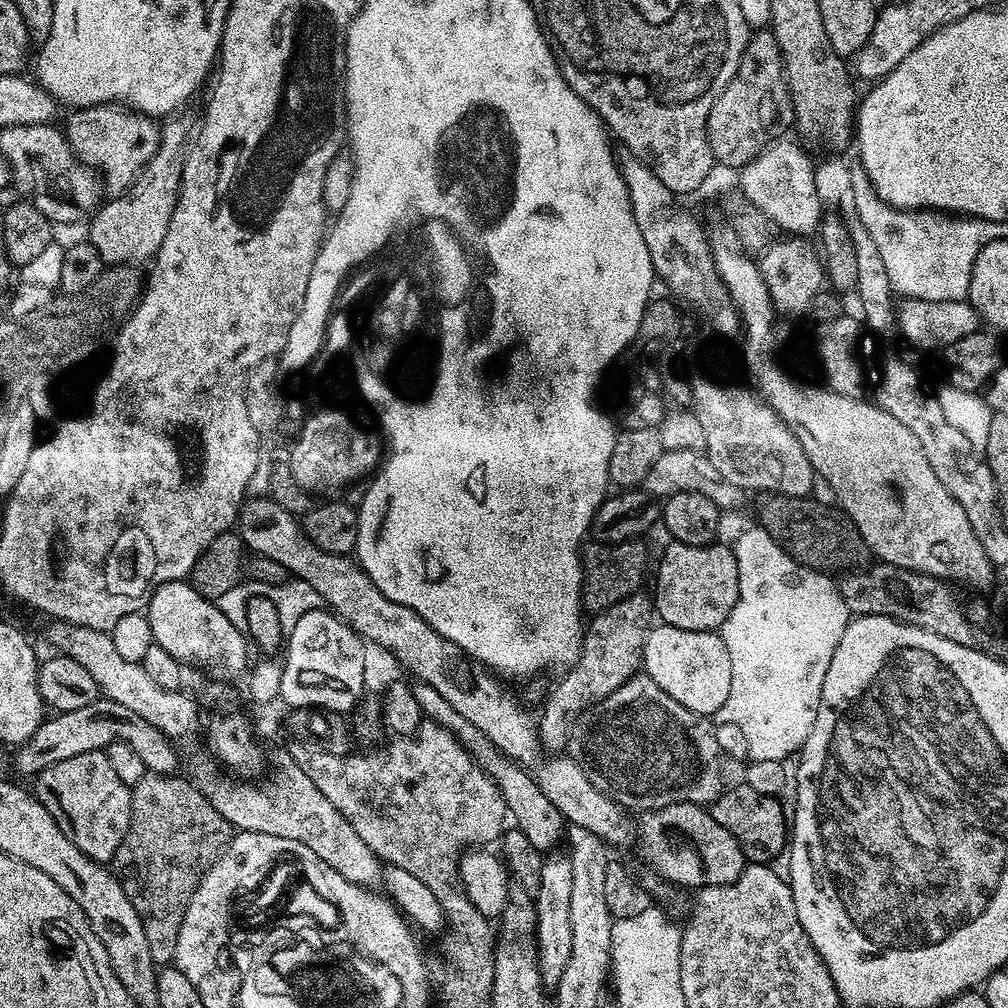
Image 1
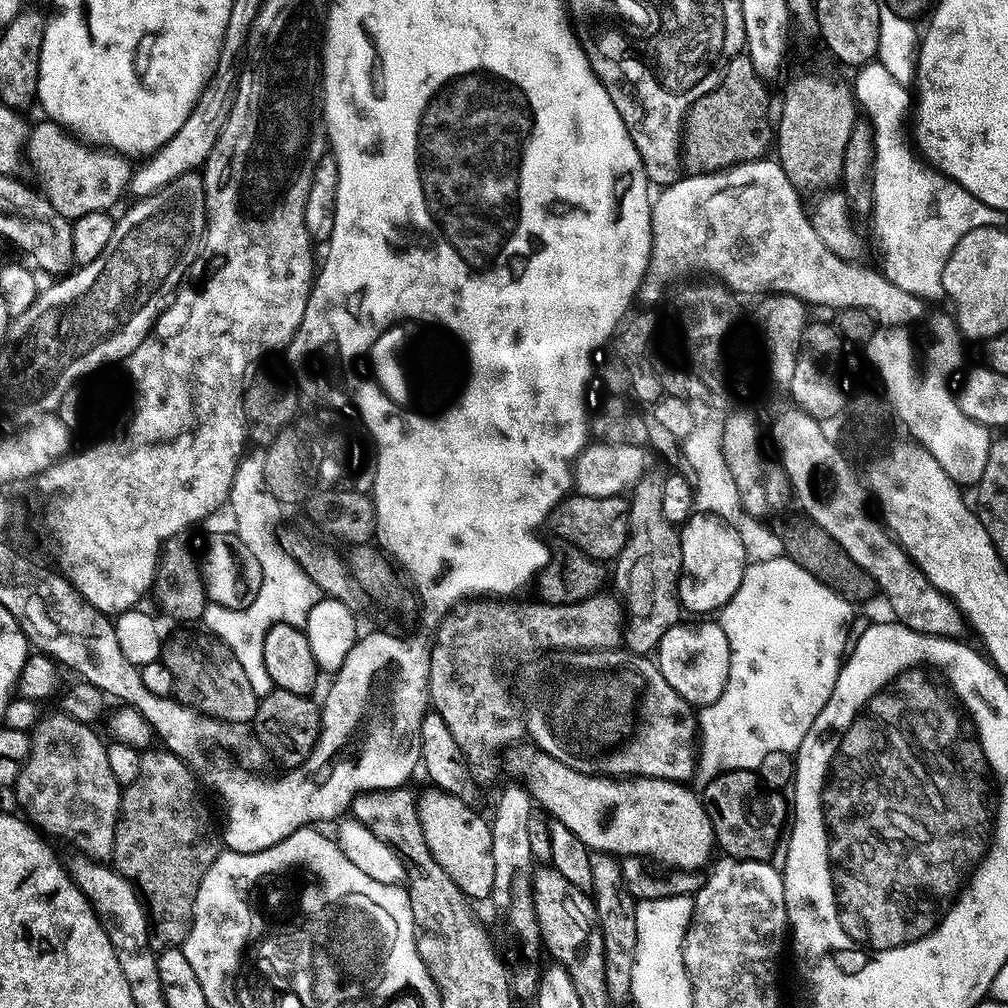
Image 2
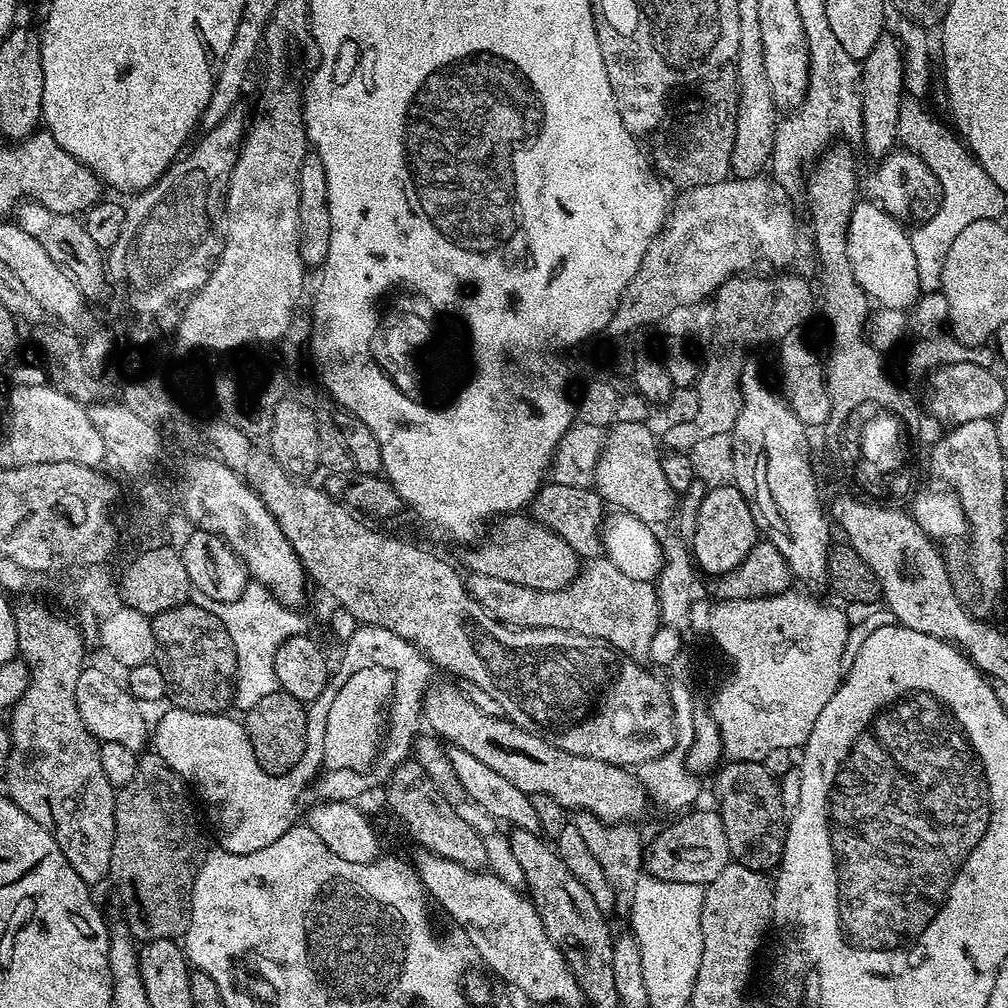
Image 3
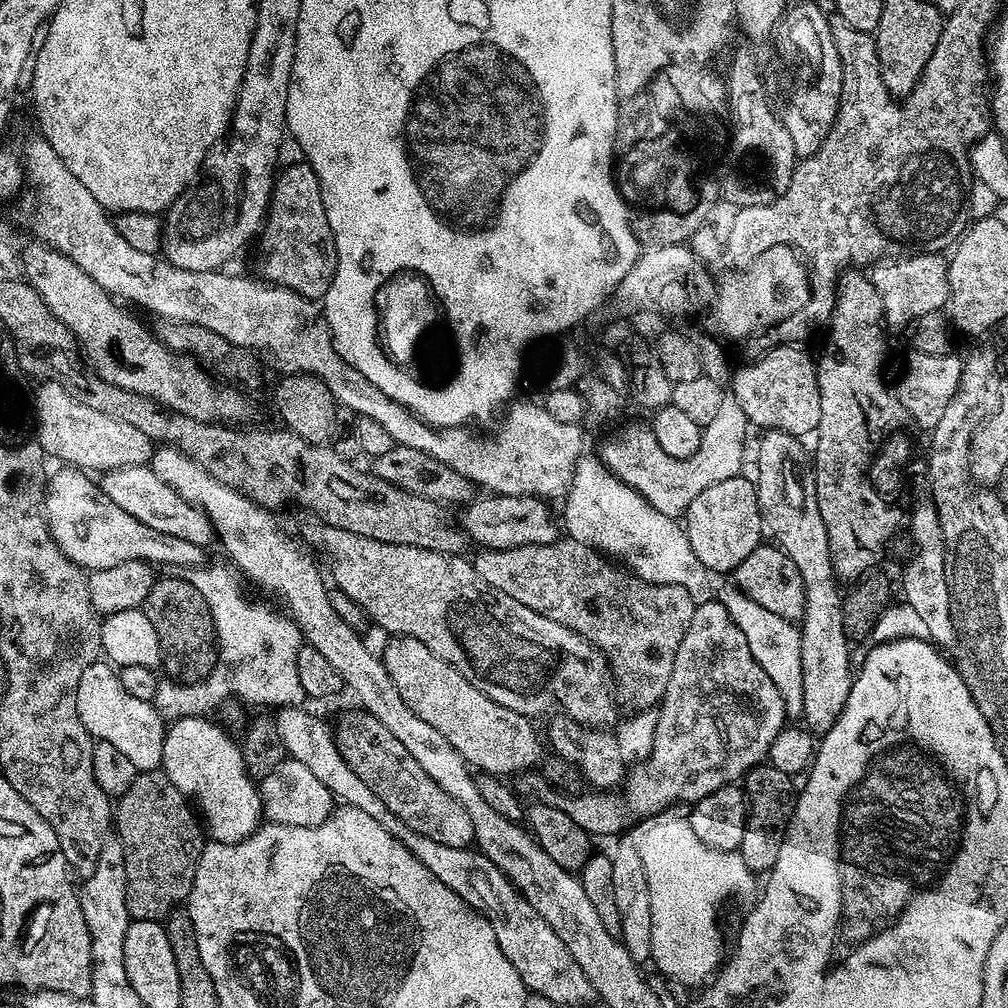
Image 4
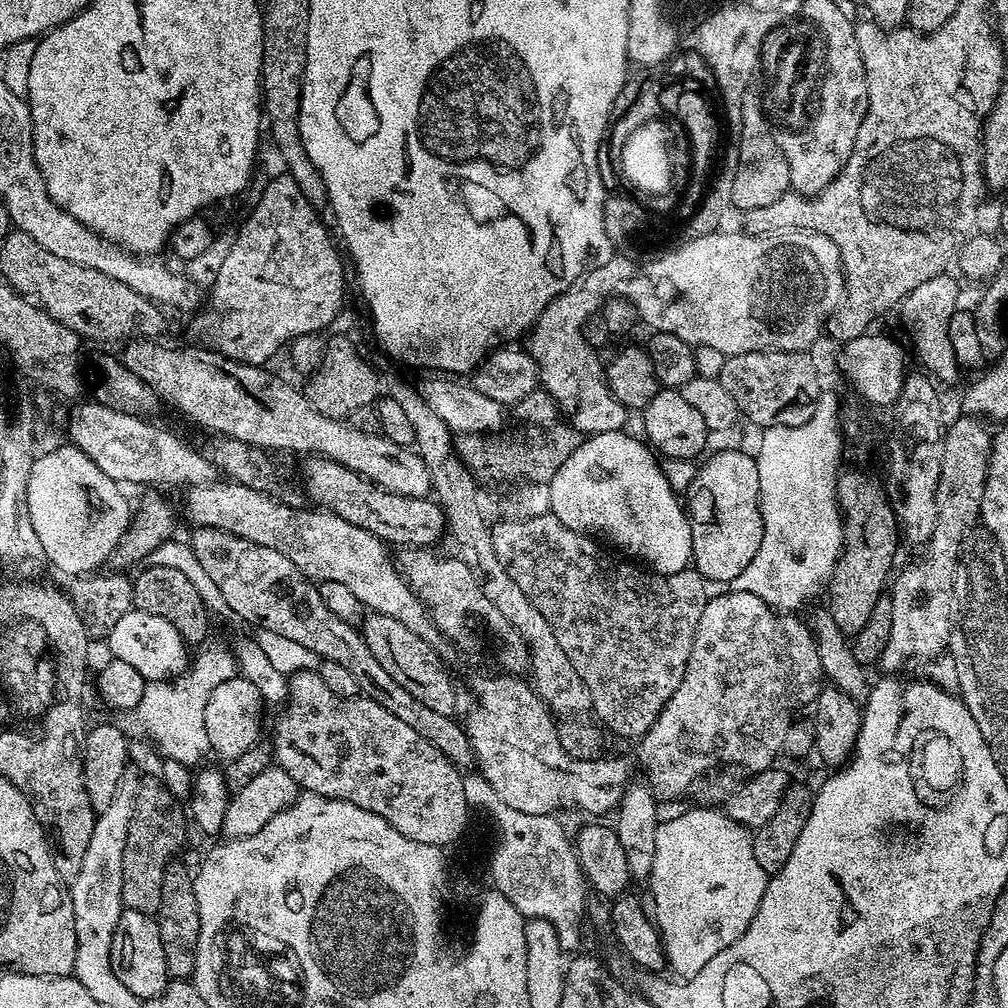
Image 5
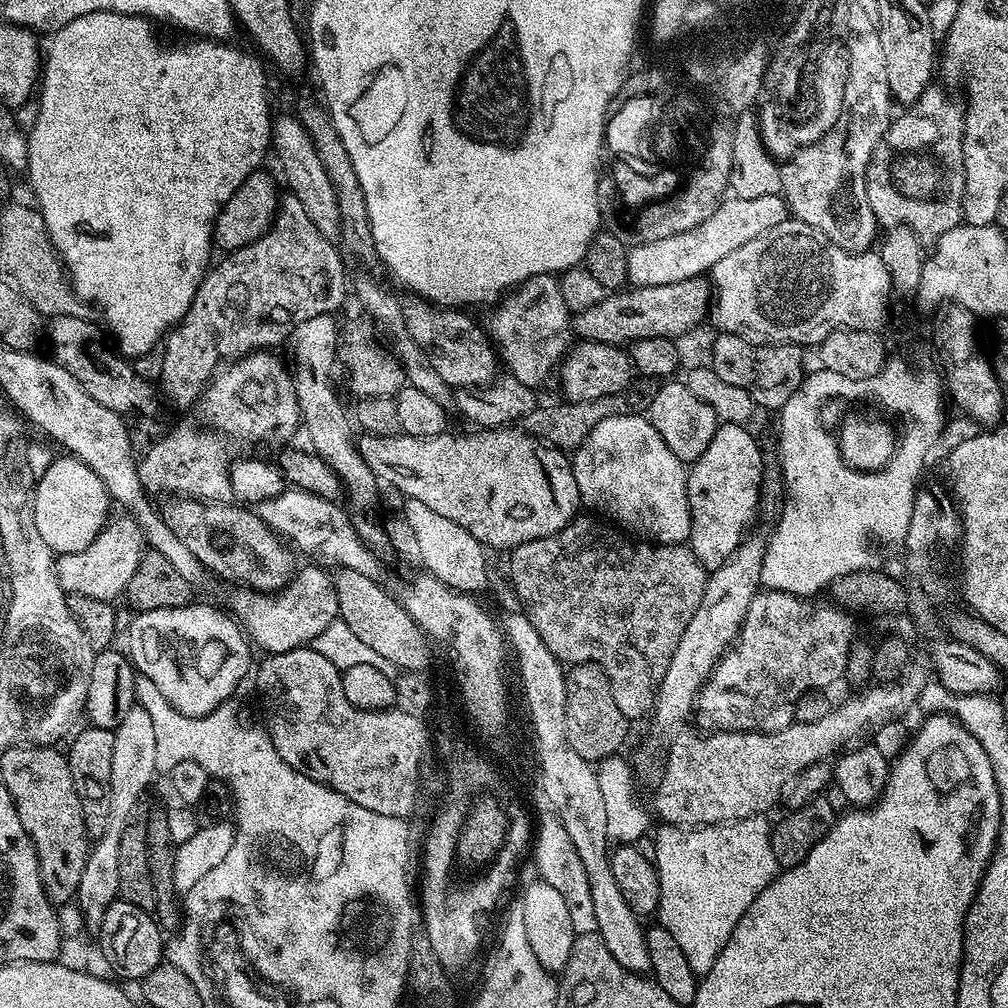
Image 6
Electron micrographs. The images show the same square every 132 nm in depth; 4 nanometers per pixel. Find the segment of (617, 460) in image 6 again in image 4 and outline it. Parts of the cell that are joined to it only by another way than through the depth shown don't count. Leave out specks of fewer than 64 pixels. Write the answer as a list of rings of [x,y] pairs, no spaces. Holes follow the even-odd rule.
[[[588,454],[576,463],[574,478],[566,493],[567,500],[564,516],[562,512],[562,524],[571,539],[582,542],[609,558],[615,558],[640,580],[651,584],[677,584],[690,590],[690,596],[694,598],[696,605],[713,599],[713,573],[709,572],[706,566],[702,566],[702,562],[698,562],[698,554],[694,554],[694,546],[690,546],[690,538],[684,533],[683,523],[656,510],[642,493],[616,477],[600,458]]]

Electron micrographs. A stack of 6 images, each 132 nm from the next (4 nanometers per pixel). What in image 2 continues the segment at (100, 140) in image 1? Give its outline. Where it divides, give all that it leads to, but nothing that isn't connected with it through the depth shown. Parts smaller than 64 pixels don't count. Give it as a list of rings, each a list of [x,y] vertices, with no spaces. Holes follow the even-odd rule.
[[[43,122],[30,132],[30,152],[36,159],[36,168],[44,179],[43,191],[54,210],[69,221],[82,214],[103,212],[123,194],[130,184],[130,167],[123,155],[112,150],[99,152],[96,148],[84,149],[61,125]]]

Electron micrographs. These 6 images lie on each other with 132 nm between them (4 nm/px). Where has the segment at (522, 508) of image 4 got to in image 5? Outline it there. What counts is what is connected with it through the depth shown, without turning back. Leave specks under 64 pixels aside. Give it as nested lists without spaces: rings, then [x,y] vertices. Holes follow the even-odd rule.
[[[309,455],[308,460],[300,468],[300,480],[304,483],[304,492],[313,500],[317,509],[332,512],[338,518],[350,522],[350,526],[358,526],[370,534],[374,534],[378,539],[383,540],[389,546],[395,546],[397,549],[406,548],[426,548],[431,549],[432,544],[440,540],[440,535],[445,535],[445,522],[443,510],[436,501],[428,496],[403,496],[397,492],[385,492],[371,480],[360,475],[360,473],[342,466],[325,456]]]

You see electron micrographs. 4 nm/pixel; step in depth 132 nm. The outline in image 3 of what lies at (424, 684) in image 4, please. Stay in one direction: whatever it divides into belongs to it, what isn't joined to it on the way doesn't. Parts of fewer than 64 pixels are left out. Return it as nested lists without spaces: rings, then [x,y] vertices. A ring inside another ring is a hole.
[[[436,684],[424,693],[422,716],[433,733],[453,748],[461,748],[490,766],[514,786],[529,794],[541,792],[554,798],[567,810],[592,813],[607,824],[636,822],[650,808],[650,797],[644,791],[641,777],[627,767],[570,754],[536,732],[519,728],[503,715],[491,716],[479,708],[466,693],[452,684]]]

